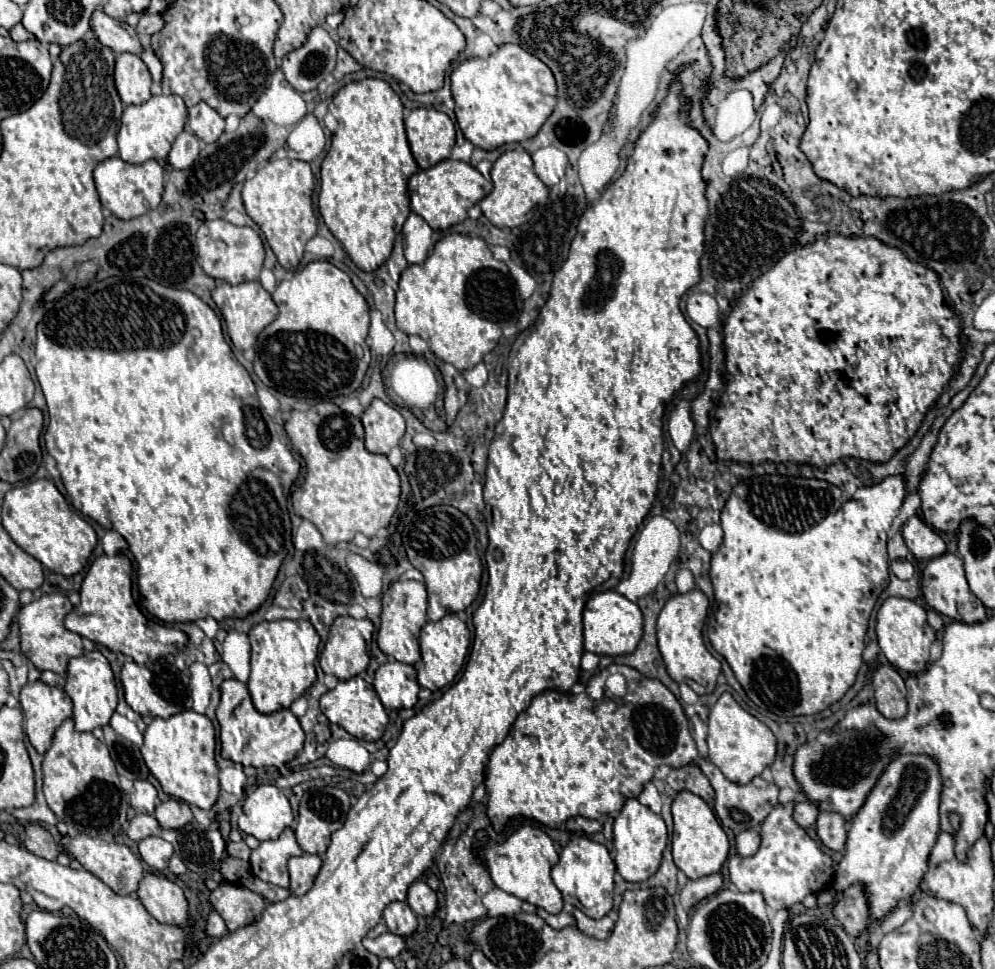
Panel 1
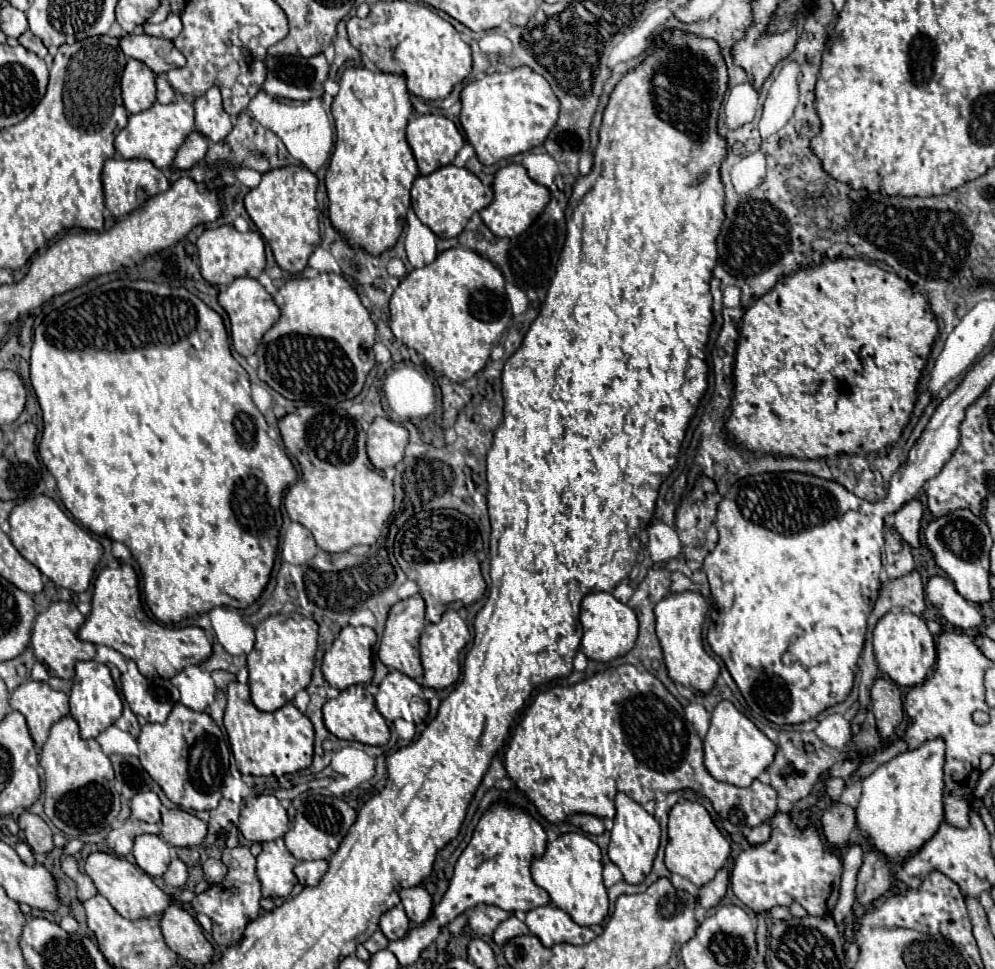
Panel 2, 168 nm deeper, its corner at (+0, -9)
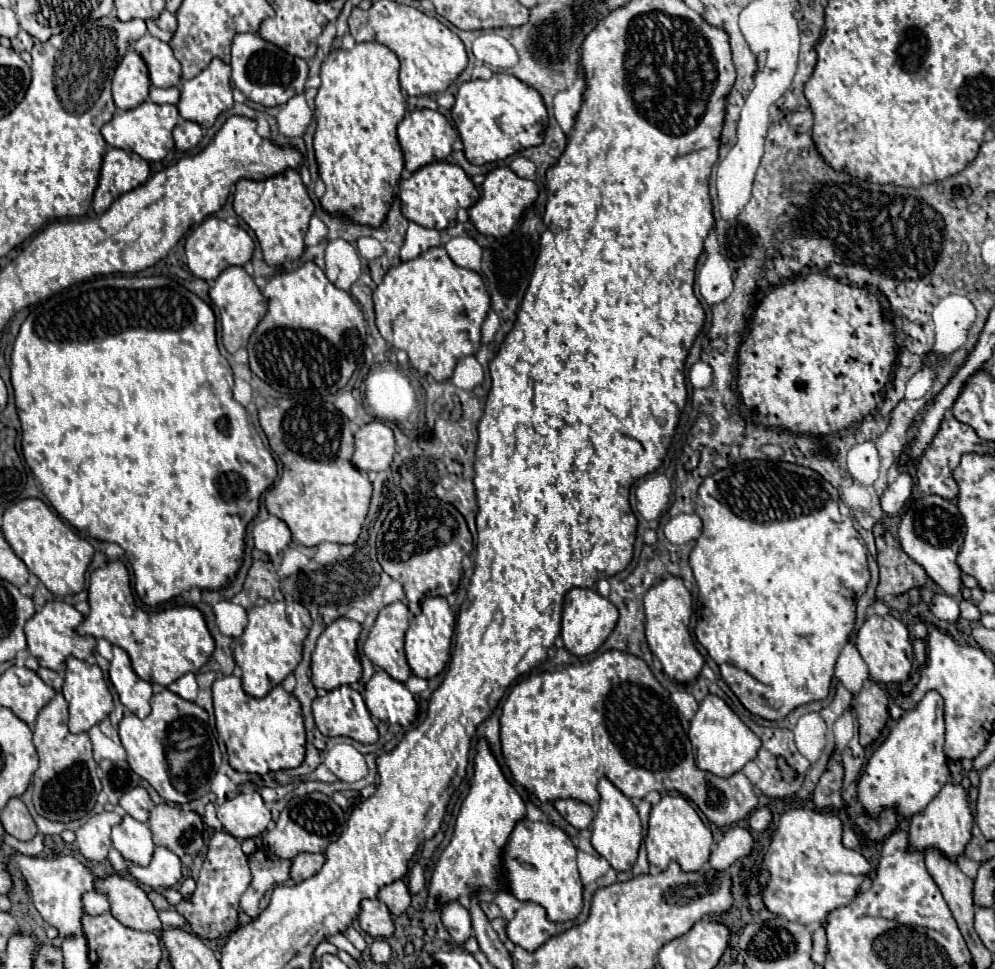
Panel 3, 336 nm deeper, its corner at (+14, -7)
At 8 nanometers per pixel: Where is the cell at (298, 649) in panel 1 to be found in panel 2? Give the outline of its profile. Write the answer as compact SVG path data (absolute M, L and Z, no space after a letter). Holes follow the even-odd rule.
M275 613L257 625L257 641L247 655L251 699L261 711L275 711L289 703L297 691L305 689L311 681L313 657L317 651L319 625L311 619L295 619L293 615Z

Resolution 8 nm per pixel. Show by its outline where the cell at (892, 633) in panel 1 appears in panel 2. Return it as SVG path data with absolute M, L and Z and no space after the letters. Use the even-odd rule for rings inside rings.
M889 611L873 631L873 651L879 669L901 687L913 687L925 681L927 671L935 663L935 641L925 621L905 611Z

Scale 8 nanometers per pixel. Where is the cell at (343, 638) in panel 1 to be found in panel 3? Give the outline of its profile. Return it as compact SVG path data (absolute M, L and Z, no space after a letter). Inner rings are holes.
M337 619L333 621L317 639L317 647L311 657L311 681L315 687L321 689L337 689L341 685L353 685L361 679L361 661L357 655L357 639L361 633L361 625L351 619Z

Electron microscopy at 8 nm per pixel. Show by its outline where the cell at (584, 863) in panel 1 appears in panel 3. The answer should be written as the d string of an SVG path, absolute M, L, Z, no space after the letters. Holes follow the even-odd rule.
M523 819L515 825L503 851L507 869L507 889L521 901L533 901L545 907L549 921L563 923L579 917L583 909L583 885L577 869L577 849L569 835L553 823Z

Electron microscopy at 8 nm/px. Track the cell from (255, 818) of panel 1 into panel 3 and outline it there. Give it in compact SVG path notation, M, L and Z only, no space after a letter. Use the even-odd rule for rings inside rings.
M241 793L217 807L217 817L225 831L237 839L261 835L271 823L271 811L259 793Z

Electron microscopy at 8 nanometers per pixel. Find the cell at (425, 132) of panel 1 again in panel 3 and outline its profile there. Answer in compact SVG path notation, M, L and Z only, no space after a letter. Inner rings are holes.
M419 109L419 111L411 111L403 117L403 121L397 127L397 137L403 149L403 157L405 157L405 169L407 171L417 171L433 161L445 161L451 157L451 143L457 137L455 127L439 113L439 111L431 111L431 109Z

